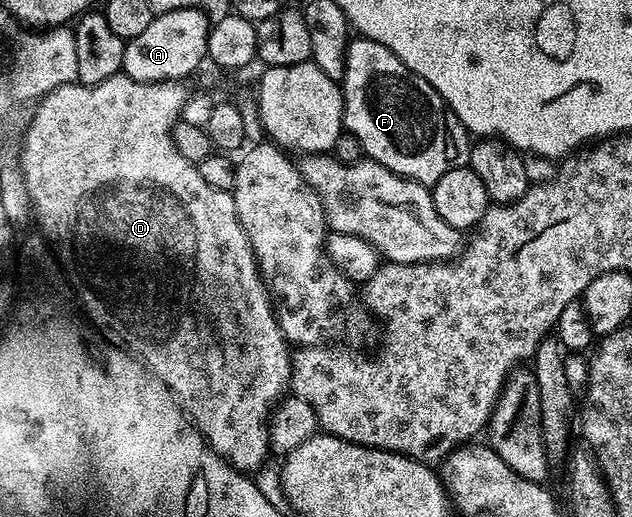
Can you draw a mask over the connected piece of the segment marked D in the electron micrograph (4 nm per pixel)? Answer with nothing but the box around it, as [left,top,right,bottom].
[22,74,293,474]

